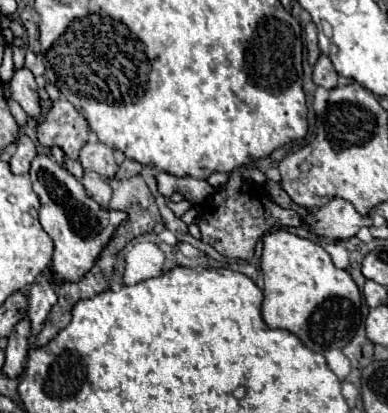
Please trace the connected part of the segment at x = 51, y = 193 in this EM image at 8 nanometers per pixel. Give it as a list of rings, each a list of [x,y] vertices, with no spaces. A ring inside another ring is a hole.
[[[37,154],[37,158],[33,158],[29,176],[33,182],[33,190],[41,200],[41,208],[37,210],[39,222],[49,232],[55,244],[53,262],[51,262],[53,276],[55,278],[59,276],[61,280],[67,280],[67,282],[77,282],[85,272],[91,270],[99,252],[111,240],[117,224],[125,220],[125,214],[107,212],[99,208],[99,204],[95,204],[85,194],[83,184],[75,180],[63,166],[53,162],[53,158],[49,158],[47,154]]]

